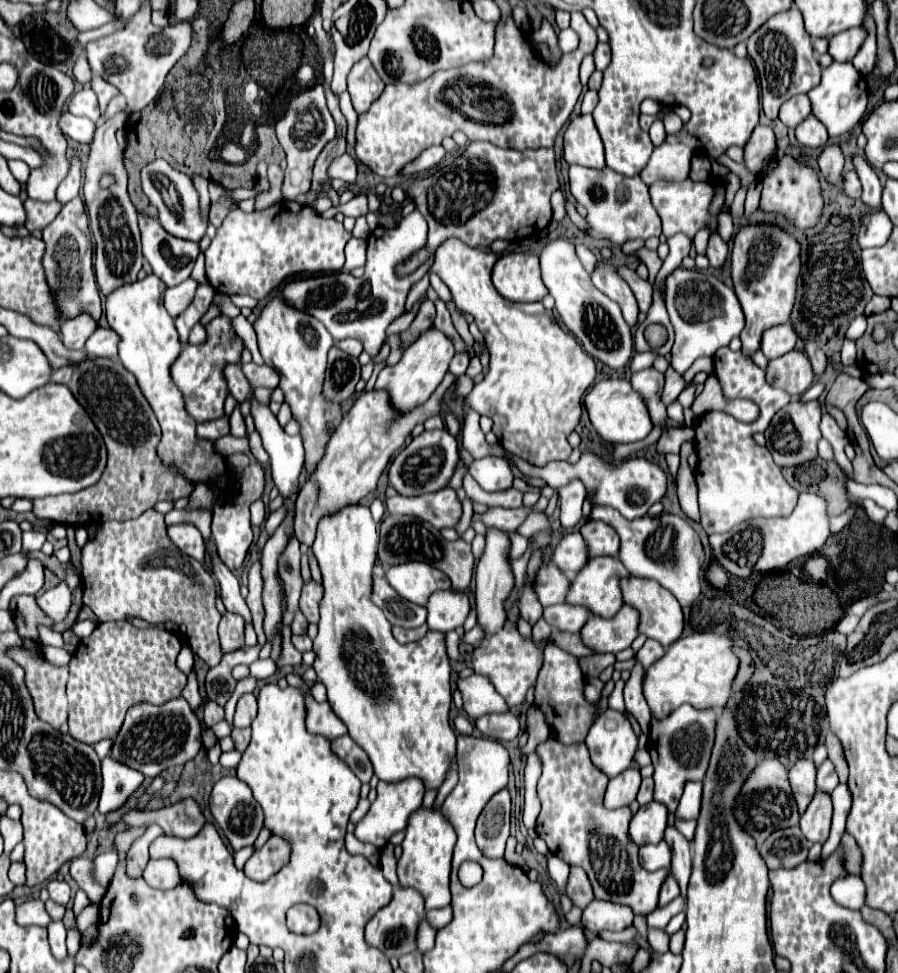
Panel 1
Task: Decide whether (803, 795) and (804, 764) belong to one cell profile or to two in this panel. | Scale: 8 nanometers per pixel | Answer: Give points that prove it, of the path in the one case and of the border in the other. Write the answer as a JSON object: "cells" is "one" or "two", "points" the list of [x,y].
{"cells":"one","points":[[806,780]]}

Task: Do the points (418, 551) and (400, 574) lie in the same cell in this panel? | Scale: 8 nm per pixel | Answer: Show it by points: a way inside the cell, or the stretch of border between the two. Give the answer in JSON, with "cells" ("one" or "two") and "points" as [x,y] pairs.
{"cells":"two","points":[[383,571],[389,570],[395,565],[408,563],[409,561],[426,563],[440,569],[449,577],[452,583],[452,590]]}

